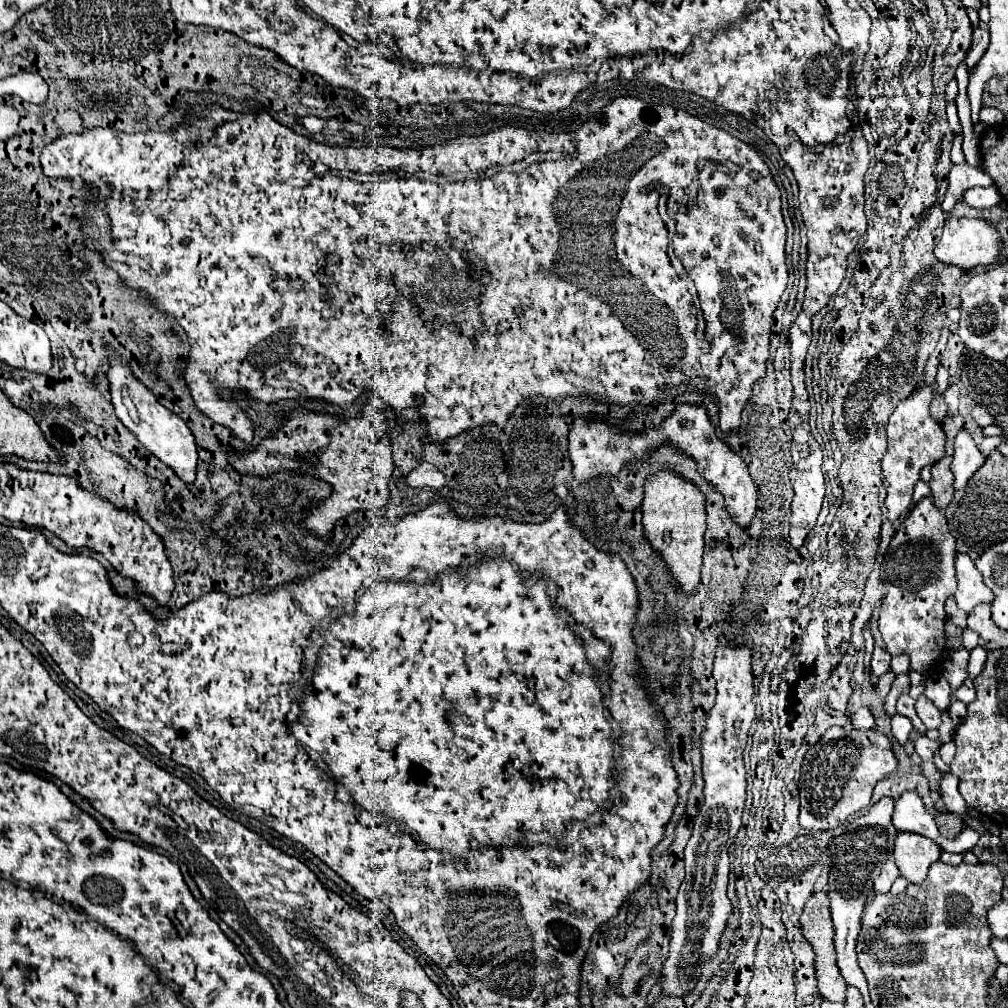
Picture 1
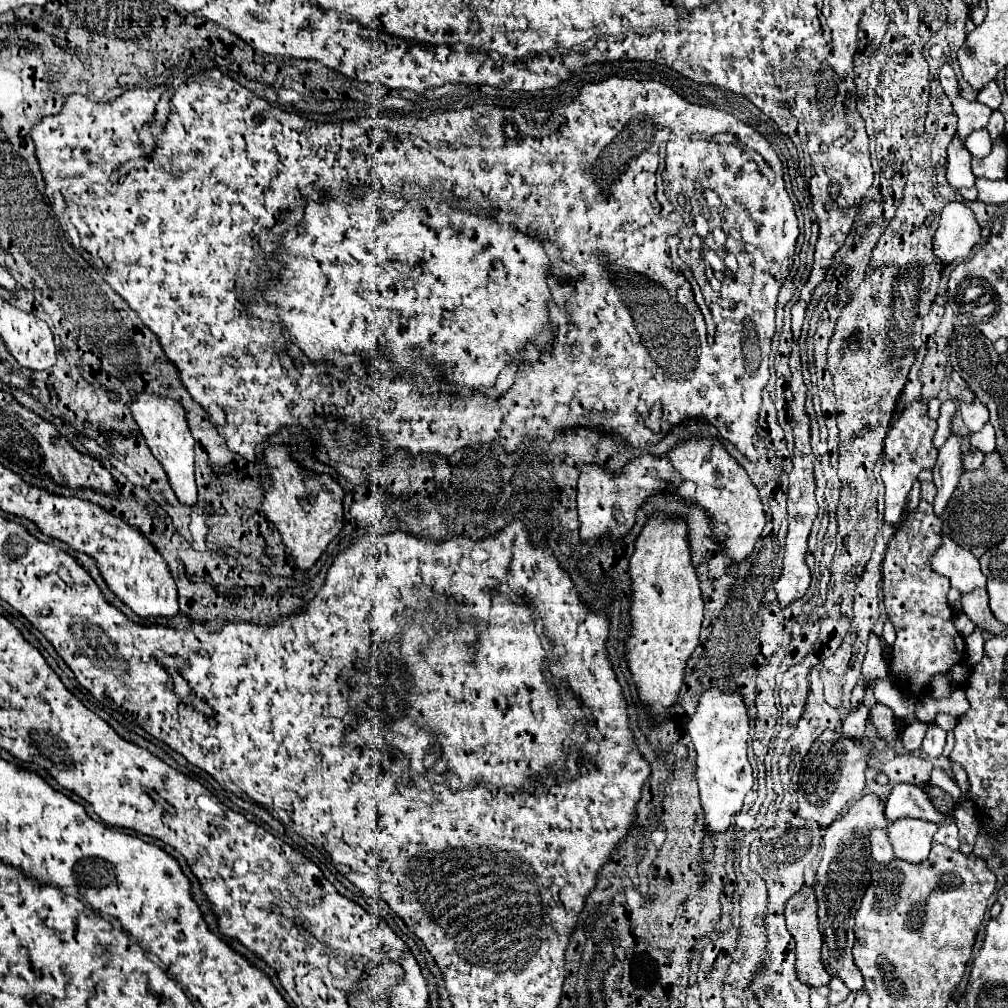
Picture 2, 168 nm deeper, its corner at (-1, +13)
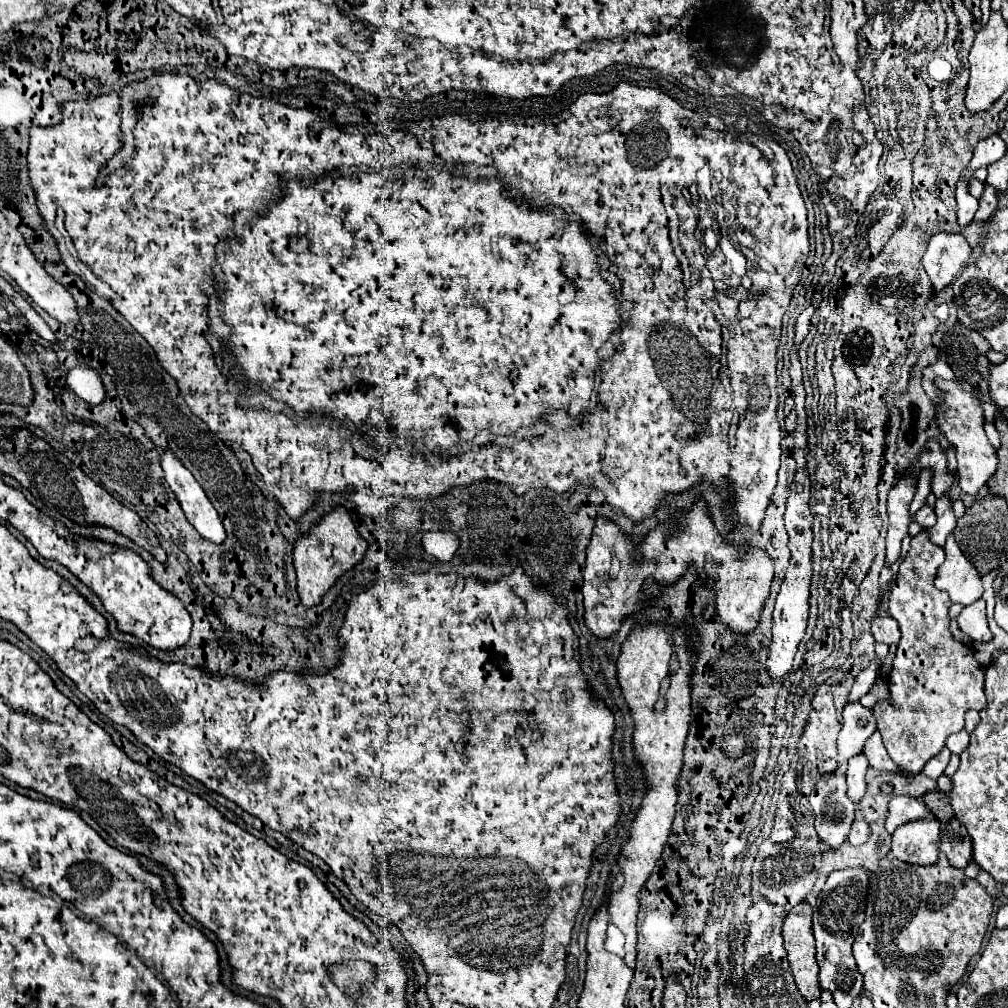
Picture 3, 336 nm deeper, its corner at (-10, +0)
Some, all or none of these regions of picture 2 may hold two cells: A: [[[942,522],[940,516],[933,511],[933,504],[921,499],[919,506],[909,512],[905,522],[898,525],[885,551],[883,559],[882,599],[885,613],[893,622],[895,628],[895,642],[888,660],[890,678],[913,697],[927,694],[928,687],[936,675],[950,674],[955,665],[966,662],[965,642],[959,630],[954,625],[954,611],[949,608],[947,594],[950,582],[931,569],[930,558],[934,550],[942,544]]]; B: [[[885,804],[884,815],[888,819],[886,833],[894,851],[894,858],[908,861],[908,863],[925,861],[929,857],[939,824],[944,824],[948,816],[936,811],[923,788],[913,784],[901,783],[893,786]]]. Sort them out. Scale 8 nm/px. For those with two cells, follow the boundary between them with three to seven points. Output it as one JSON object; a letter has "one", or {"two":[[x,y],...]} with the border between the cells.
{"A":"one","B":{"two":[[888,822],[897,818],[913,817],[930,820],[938,824]]}}

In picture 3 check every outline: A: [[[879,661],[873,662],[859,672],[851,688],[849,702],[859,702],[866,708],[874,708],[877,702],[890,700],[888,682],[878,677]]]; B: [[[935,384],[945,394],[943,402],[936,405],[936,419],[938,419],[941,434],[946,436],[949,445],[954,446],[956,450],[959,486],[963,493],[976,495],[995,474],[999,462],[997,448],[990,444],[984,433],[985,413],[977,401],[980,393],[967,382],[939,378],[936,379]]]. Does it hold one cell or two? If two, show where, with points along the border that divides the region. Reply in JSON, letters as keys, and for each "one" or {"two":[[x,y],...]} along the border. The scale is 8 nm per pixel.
{"A":{"two":[[877,676],[869,690],[859,701]]},"B":"one"}

